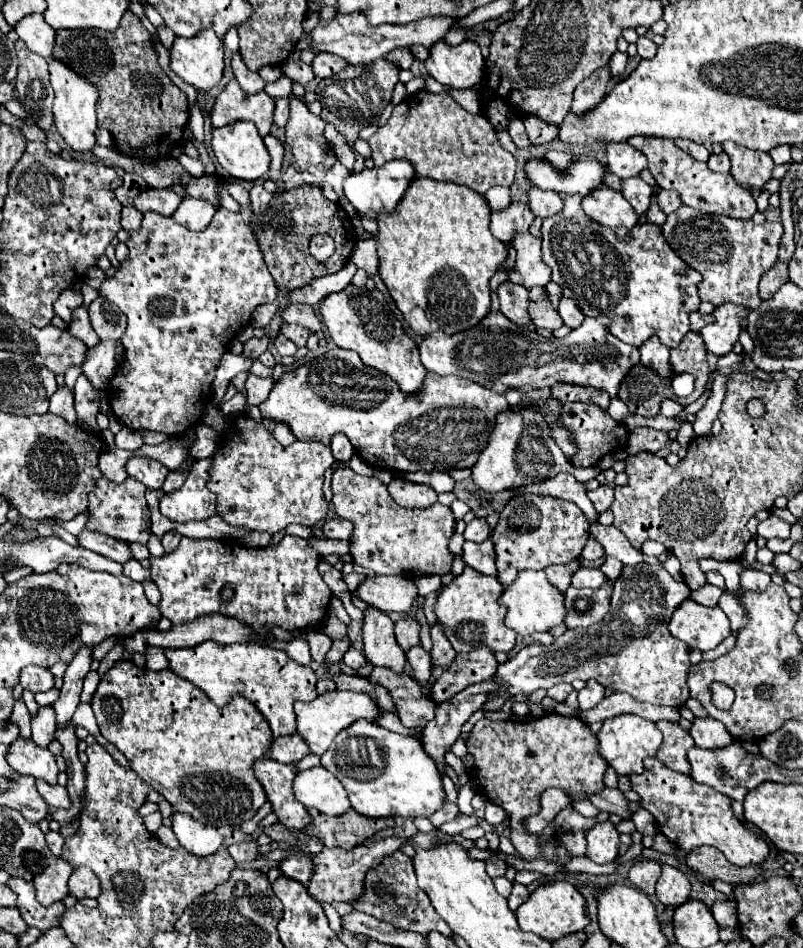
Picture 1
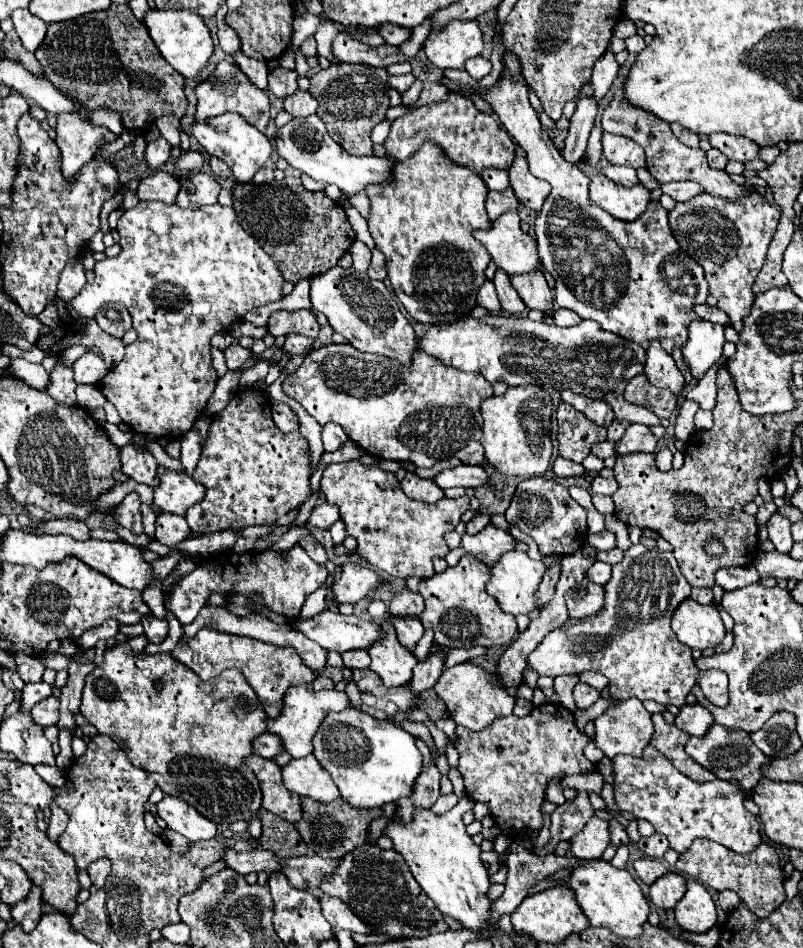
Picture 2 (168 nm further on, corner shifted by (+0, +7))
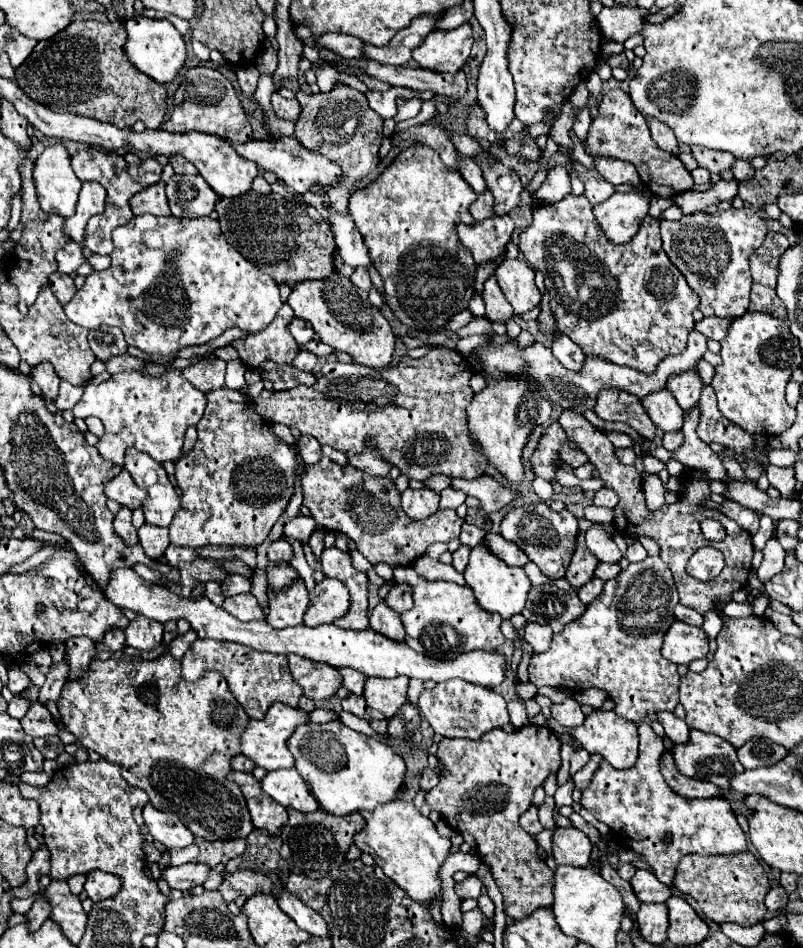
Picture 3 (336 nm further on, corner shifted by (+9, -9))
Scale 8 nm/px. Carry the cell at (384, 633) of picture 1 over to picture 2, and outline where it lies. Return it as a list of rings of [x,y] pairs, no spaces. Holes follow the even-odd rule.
[[[389,618],[381,622],[381,630],[385,636],[381,640],[375,640],[367,650],[371,656],[369,668],[377,672],[383,684],[389,688],[407,684],[413,676],[413,666],[417,664],[417,658],[399,644],[395,626],[393,622],[389,622]]]

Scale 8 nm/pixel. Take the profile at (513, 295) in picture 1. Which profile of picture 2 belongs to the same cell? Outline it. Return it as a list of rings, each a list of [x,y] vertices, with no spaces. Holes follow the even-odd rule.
[[[501,268],[495,272],[495,288],[497,288],[497,296],[499,296],[499,302],[501,302],[501,308],[513,316],[525,316],[527,314],[527,306],[523,304],[523,300],[517,296],[515,288],[511,286],[511,280],[509,280],[509,274],[501,272]]]

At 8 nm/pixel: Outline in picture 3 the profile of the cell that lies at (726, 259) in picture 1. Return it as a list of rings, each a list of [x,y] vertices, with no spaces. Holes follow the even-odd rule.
[[[744,206],[740,210],[728,208],[724,212],[714,214],[688,214],[678,222],[664,220],[660,224],[660,234],[664,242],[664,252],[672,260],[672,264],[684,274],[688,286],[700,296],[700,310],[710,308],[704,314],[718,318],[736,318],[748,310],[750,296],[750,254],[764,242],[766,238],[766,222],[758,216],[756,210]]]

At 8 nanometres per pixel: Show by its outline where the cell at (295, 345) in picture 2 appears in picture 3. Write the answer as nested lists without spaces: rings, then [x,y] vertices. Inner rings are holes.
[[[300,350],[300,354],[296,356],[296,360],[292,362],[296,368],[304,370],[304,372],[312,372],[318,366],[318,356],[312,354],[310,350]]]

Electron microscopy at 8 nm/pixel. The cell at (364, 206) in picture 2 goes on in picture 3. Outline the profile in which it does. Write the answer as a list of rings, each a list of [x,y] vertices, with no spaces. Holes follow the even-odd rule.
[[[338,84],[328,94],[306,94],[298,90],[296,98],[302,112],[296,120],[294,136],[300,144],[304,144],[304,148],[320,152],[330,162],[340,166],[342,176],[332,188],[326,188],[324,192],[328,194],[336,212],[346,212],[354,182],[358,182],[362,176],[370,174],[378,166],[378,148],[384,138],[384,120],[368,106],[366,96],[350,86]]]

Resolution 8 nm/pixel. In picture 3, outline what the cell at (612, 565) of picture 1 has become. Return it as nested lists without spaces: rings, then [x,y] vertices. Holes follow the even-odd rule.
[[[602,562],[602,564],[598,564],[598,568],[596,568],[594,574],[596,574],[600,580],[606,582],[606,580],[616,578],[616,576],[620,574],[620,570],[622,570],[620,564],[604,564],[604,562]]]

